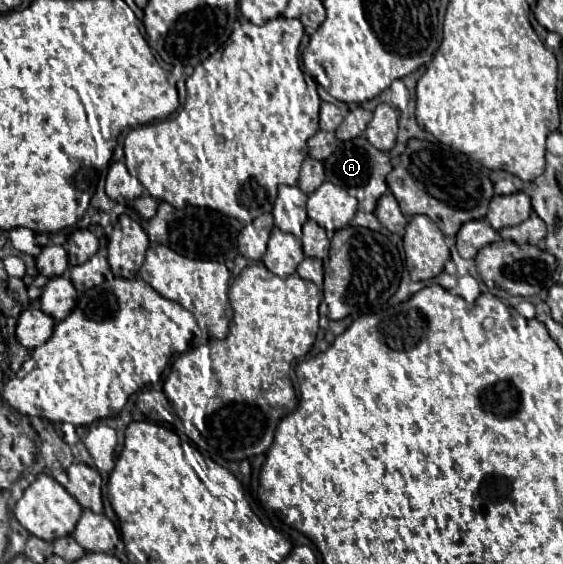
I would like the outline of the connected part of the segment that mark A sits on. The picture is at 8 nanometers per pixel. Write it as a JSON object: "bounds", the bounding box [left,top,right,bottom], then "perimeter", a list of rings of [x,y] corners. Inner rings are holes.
{"bounds":[324,136,392,212],"perimeter":[[[358,136],[354,140],[348,142],[340,142],[336,152],[324,160],[324,168],[326,168],[326,180],[344,188],[348,194],[356,196],[358,200],[358,210],[362,212],[374,212],[378,198],[388,190],[386,186],[386,176],[392,170],[390,158],[386,152],[374,148],[364,136]]]}

